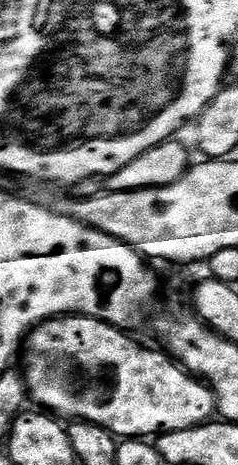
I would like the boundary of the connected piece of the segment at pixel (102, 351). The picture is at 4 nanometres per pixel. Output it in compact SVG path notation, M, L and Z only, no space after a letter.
M60 316L40 322L27 335L25 349L21 354L21 373L27 380L30 401L40 402L44 411L60 419L93 422L103 426L119 440L147 440L152 436L166 434L169 430L184 430L212 421L217 414L217 403L211 387L184 370L162 349L150 350L149 347L134 342L127 332L110 322L104 322L102 318L86 316Z

